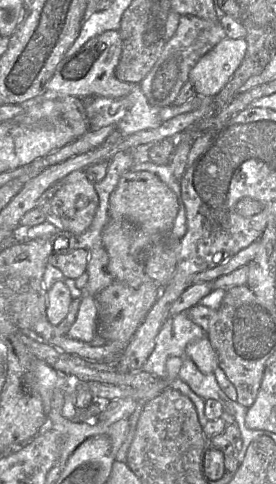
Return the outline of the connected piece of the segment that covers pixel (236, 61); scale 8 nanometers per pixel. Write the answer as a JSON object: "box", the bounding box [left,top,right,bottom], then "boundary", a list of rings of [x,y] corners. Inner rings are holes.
{"box":[189,38,246,97],"boundary":[[[226,38],[219,42],[190,71],[189,81],[195,93],[215,97],[238,69],[246,51],[246,39]]]}

